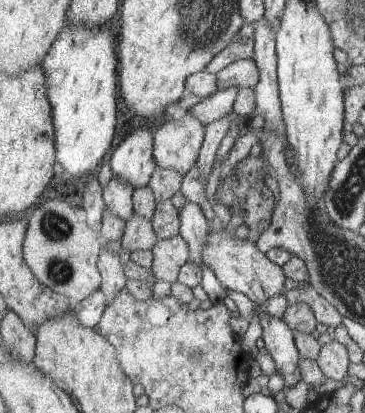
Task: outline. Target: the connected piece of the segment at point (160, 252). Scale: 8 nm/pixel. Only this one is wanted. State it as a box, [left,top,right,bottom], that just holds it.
[151,234,190,281]

